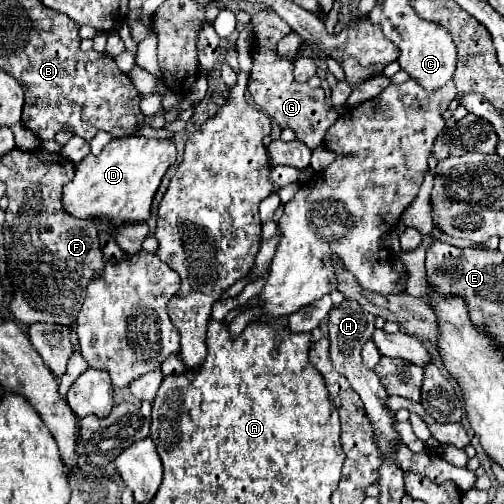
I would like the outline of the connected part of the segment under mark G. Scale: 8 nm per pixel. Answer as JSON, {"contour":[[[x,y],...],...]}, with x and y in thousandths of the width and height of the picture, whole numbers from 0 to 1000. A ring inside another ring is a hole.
{"contour":[[[528,16],[528,20],[516,20],[512,28],[500,28],[500,48],[504,48],[504,91],[508,99],[500,103],[500,139],[496,139],[496,159],[492,159],[492,179],[508,202],[508,210],[528,226],[536,230],[556,254],[579,254],[587,262],[587,274],[599,278],[611,294],[631,294],[643,278],[643,266],[647,258],[667,242],[671,230],[651,230],[651,214],[647,214],[647,202],[643,202],[643,179],[639,175],[615,175],[611,167],[591,167],[579,151],[579,139],[583,139],[583,127],[579,119],[563,119],[548,107],[548,83],[556,83],[556,75],[563,75],[567,67],[579,63],[579,56],[552,32],[544,28],[544,20]]]}

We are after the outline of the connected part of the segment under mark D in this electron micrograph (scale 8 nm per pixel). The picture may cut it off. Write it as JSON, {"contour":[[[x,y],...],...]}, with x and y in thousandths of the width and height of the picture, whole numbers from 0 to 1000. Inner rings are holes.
{"contour":[[[286,270],[226,274],[218,286],[206,290],[198,310],[171,310],[151,329],[151,349],[143,353],[143,361],[135,361],[123,373],[123,409],[147,433],[194,437],[194,444],[210,448],[202,456],[218,456],[218,452],[230,456],[234,448],[246,448],[246,444],[294,440],[306,385],[329,337],[345,325],[345,317],[349,317],[349,290],[341,278],[310,278],[310,274],[286,274]]]}

